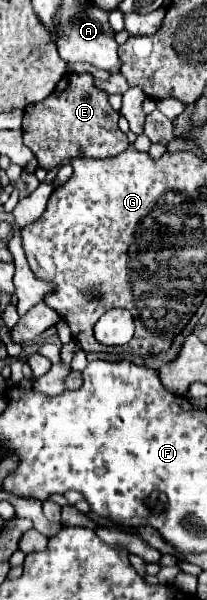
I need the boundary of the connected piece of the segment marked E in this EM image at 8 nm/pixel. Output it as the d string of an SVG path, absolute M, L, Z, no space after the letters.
M69 72L69 74L65 74L59 80L55 92L47 100L37 102L37 104L31 104L31 106L25 108L25 116L23 116L23 142L35 154L39 166L45 168L45 170L53 170L63 160L77 158L77 156L85 156L85 158L117 156L119 152L123 152L123 150L129 148L129 140L117 128L117 120L119 120L119 114L109 106L107 92L95 88L93 76L91 74L75 74L75 72Z

